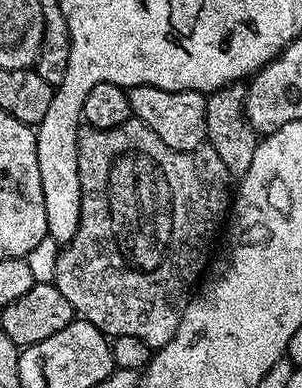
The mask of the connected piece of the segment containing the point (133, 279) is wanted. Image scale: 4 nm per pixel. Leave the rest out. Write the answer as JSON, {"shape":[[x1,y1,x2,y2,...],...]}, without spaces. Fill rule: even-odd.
{"shape":[[136,120,120,123,120,127,111,129,83,128,78,143,78,170,80,171,80,183,82,184,82,194,80,195,80,227,76,227,76,235,66,245,61,246,58,258,56,259,56,275,53,284,72,303,75,314,81,320,92,323,107,338,113,339,120,335,136,335,136,339,144,339,152,351,157,351,165,347,176,335,176,327,180,327,180,319,186,310,200,278,207,272,208,262,211,260,210,248,214,245,214,236,219,236,224,222,232,209,232,178,228,167,224,167,224,159,216,155,208,147,197,149,196,151,172,151,152,127,144,127,144,123]]}

